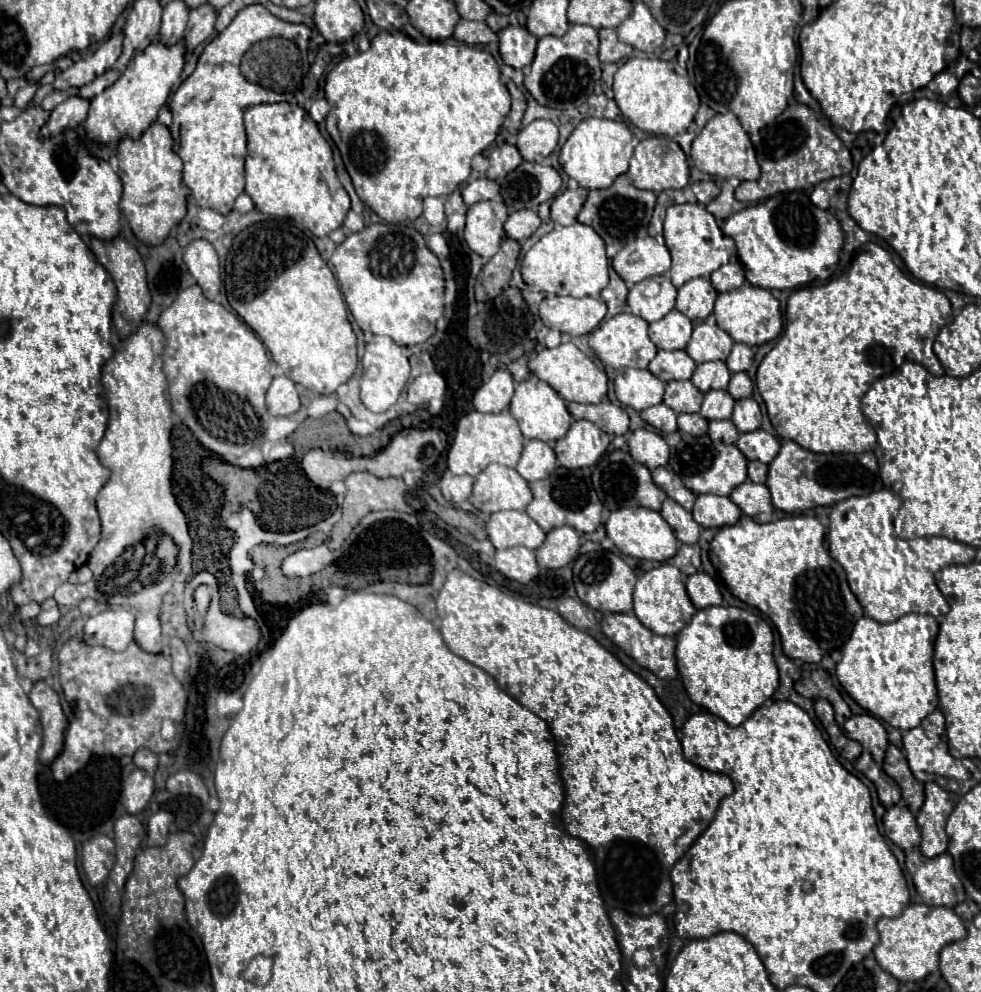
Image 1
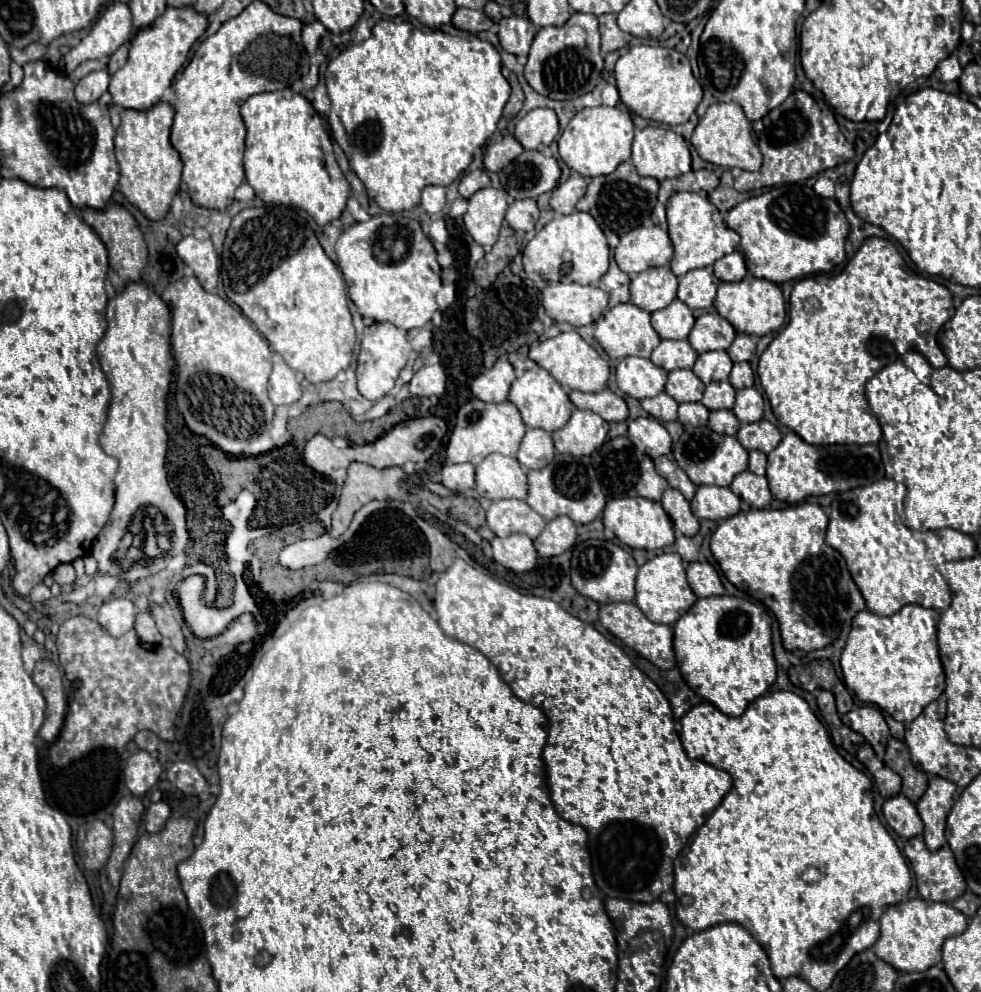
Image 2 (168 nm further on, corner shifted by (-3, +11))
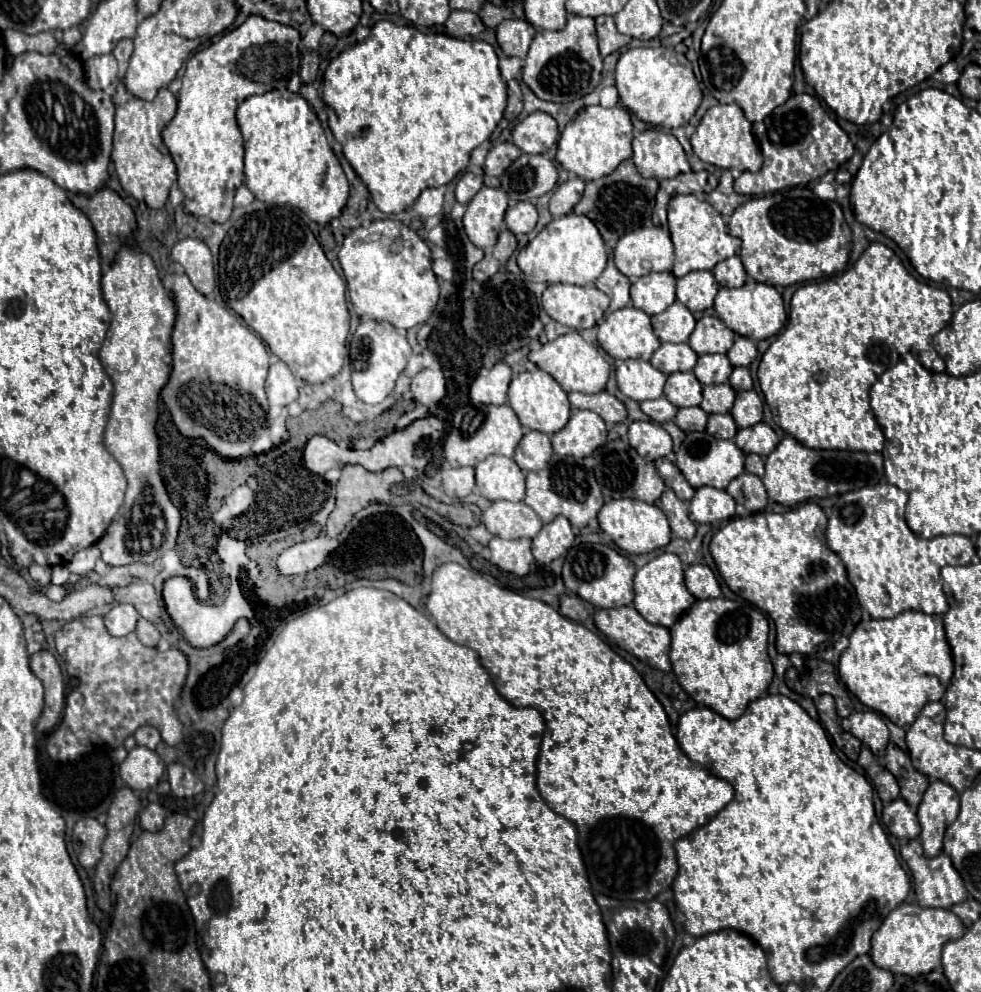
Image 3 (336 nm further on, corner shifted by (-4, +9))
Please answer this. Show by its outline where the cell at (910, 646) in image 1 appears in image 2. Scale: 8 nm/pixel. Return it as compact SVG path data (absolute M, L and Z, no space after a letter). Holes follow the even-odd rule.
M908 604L892 616L878 616L870 610L856 614L840 658L846 686L862 702L876 704L894 720L912 722L946 686L936 640L938 620L938 610L918 604Z

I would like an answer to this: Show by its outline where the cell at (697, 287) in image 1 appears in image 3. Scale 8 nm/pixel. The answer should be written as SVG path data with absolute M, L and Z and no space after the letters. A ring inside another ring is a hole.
M707 270L689 272L687 276L677 280L677 300L685 304L691 312L703 312L707 308L713 308L717 290L719 284L713 272Z

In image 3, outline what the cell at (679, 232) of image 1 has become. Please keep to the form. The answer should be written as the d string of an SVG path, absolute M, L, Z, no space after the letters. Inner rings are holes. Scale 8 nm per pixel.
M675 195L668 204L668 227L671 230L671 240L675 244L675 264L673 274L677 278L693 272L693 270L711 270L717 262L737 254L741 240L727 232L727 226L721 214L706 201L703 195Z

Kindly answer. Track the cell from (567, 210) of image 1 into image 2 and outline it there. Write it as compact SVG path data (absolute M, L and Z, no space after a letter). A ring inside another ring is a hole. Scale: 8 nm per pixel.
M572 174L566 182L558 184L552 190L552 198L550 198L550 206L560 212L560 214L572 214L576 210L576 202L584 196L586 190L586 178L582 178L580 174Z

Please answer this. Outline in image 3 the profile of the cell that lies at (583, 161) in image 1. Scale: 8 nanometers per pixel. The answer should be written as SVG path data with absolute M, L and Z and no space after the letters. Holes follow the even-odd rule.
M617 104L615 108L603 106L587 106L583 108L561 132L557 162L585 180L597 180L613 172L623 160L631 158L631 140L633 140L633 124L629 112Z

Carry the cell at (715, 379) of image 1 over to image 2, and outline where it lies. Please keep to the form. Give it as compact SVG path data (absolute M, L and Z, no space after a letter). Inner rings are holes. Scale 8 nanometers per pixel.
M716 350L716 352L704 352L698 356L696 364L692 366L694 374L704 382L720 382L720 380L728 380L730 370L732 370L732 360L728 358L728 354L724 350Z

